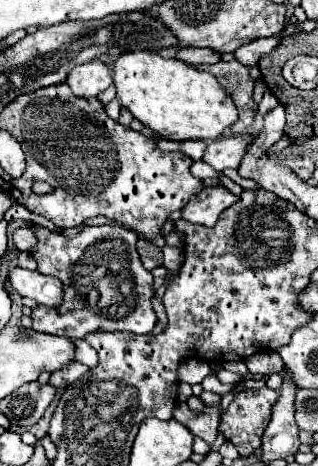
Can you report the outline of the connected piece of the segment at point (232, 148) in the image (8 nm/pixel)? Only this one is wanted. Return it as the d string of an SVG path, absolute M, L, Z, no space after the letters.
M243 134L243 136L227 136L227 138L219 138L217 142L209 142L207 150L203 154L203 162L207 162L211 168L215 168L217 172L223 172L227 168L235 168L239 166L245 148L253 142L255 136L251 134Z

